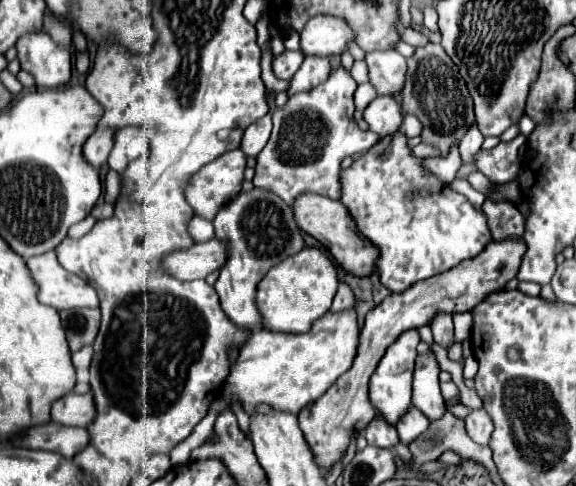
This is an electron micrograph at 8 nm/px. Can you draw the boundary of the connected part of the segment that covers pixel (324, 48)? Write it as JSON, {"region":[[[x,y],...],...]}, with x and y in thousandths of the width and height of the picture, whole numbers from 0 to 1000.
{"region":[[[543,33],[523,62],[523,107],[530,115],[582,115],[602,99],[613,66],[602,45],[578,33]]]}

